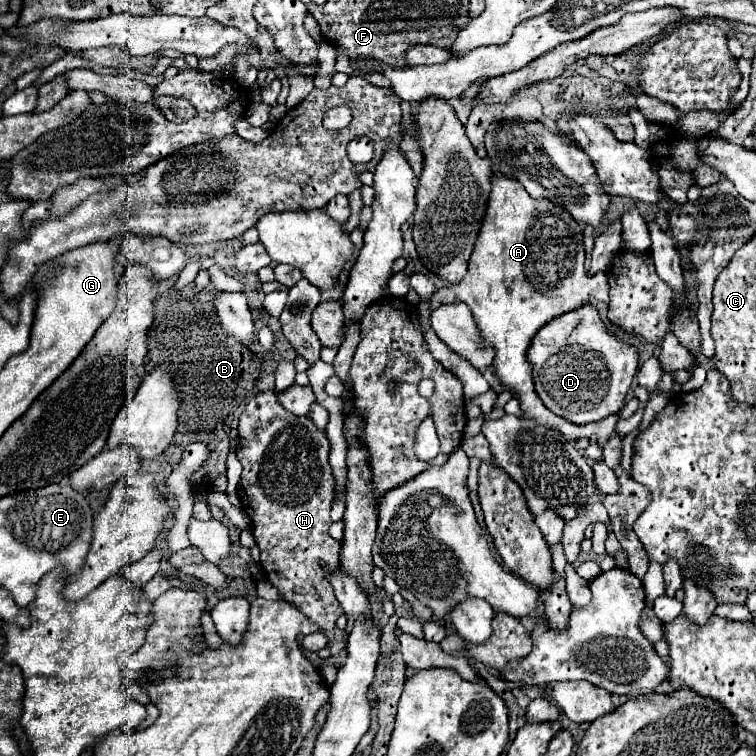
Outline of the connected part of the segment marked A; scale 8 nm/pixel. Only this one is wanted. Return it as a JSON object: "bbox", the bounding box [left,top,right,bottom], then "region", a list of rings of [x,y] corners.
{"bbox":[428,175,618,443],"region":[[[494,175],[488,207],[470,255],[466,279],[434,291],[428,299],[428,309],[433,311],[440,305],[458,301],[466,303],[474,313],[484,341],[492,343],[496,349],[494,369],[498,381],[516,393],[524,417],[530,417],[570,439],[590,437],[596,433],[598,443],[604,443],[604,439],[614,433],[618,415],[610,415],[600,423],[588,425],[572,425],[556,417],[544,407],[544,403],[540,403],[532,383],[532,369],[526,361],[526,349],[546,321],[568,313],[590,299],[608,303],[608,281],[602,279],[602,275],[586,275],[580,225],[564,207],[550,199],[532,199],[526,189],[520,187],[518,179]]]}

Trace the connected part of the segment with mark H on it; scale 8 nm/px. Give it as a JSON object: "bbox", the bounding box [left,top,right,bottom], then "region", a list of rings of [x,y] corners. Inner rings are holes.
{"bbox":[236,391,344,631],"region":[[[262,391],[258,393],[254,399],[248,401],[244,413],[240,415],[240,423],[238,423],[238,437],[244,441],[242,443],[242,449],[236,451],[236,457],[238,461],[242,463],[242,477],[240,477],[240,483],[238,483],[238,495],[242,499],[242,509],[244,513],[250,517],[250,523],[252,523],[252,535],[256,539],[256,545],[260,547],[260,569],[264,573],[264,577],[280,591],[282,599],[292,603],[296,609],[300,609],[302,613],[306,613],[321,630],[332,631],[336,627],[336,619],[344,613],[340,603],[336,603],[336,595],[332,591],[332,583],[328,583],[328,577],[324,575],[322,571],[322,563],[330,565],[330,567],[336,567],[340,563],[340,541],[334,541],[330,535],[328,535],[328,529],[330,529],[330,509],[332,509],[332,501],[334,501],[334,477],[332,477],[332,469],[330,469],[330,463],[328,463],[328,453],[330,453],[330,443],[328,443],[328,437],[324,431],[320,431],[314,421],[308,417],[308,415],[292,415],[290,411],[286,411],[278,401],[276,401],[276,393],[274,391]]]}

